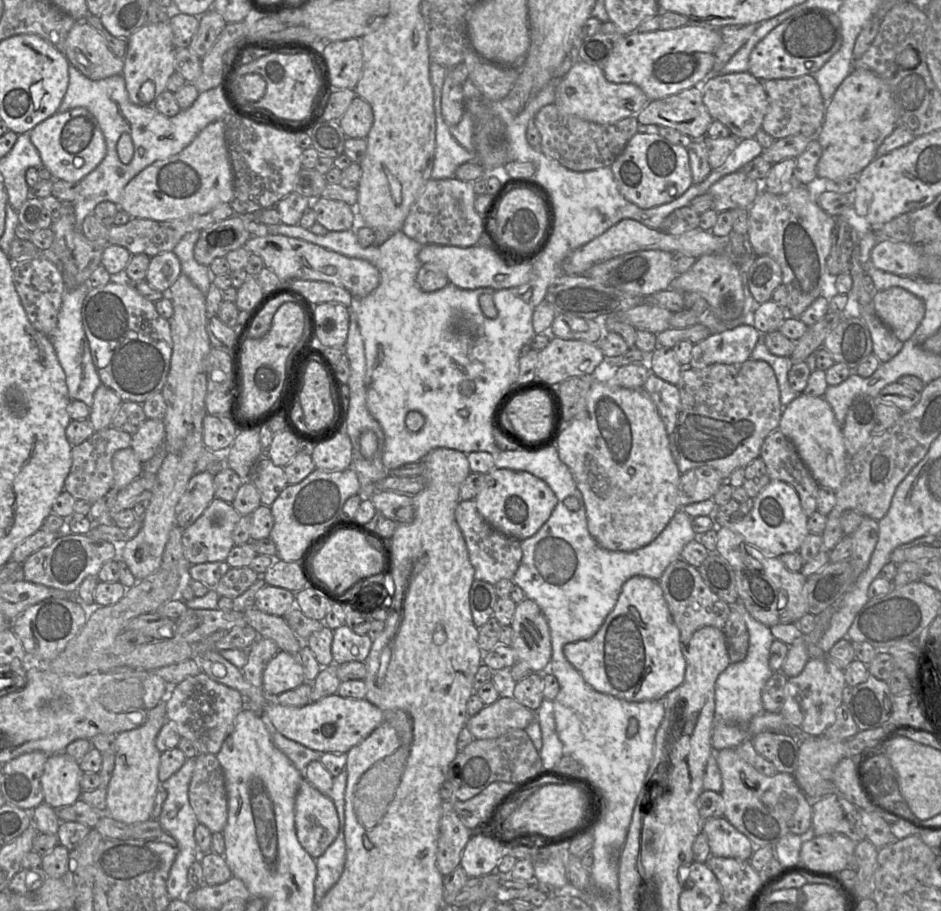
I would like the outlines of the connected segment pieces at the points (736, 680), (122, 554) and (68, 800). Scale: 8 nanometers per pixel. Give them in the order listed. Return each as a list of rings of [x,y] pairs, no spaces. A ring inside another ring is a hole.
[[[738,598],[735,604],[729,604],[743,617],[749,632],[749,647],[745,659],[730,665],[718,676],[715,683],[715,714],[711,744],[713,755],[709,758],[704,777],[703,789],[721,793],[722,777],[716,762],[716,753],[722,749],[735,749],[742,742],[750,739],[747,724],[753,717],[764,711],[762,689],[773,672],[769,666],[770,647],[775,640],[770,628],[754,619],[743,602]]]
[[[181,274],[168,290],[173,304],[170,330],[173,342],[170,369],[161,390],[167,411],[163,418],[167,455],[157,472],[156,490],[149,500],[138,534],[119,546],[118,561],[126,563],[137,580],[142,580],[161,567],[162,555],[170,531],[176,526],[176,506],[195,473],[196,462],[203,450],[203,419],[207,415],[206,359],[212,349],[207,332],[206,295]]]
[[[65,751],[50,755],[44,765],[43,774],[40,779],[44,794],[44,803],[55,809],[74,804],[80,799],[82,793],[80,778],[83,773],[79,763]]]

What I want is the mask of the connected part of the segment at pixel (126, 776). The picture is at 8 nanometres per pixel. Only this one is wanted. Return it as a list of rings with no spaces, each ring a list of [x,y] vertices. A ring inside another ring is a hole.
[[[163,699],[149,712],[146,722],[141,727],[116,735],[115,762],[107,787],[105,815],[128,825],[150,819],[160,788],[158,768],[161,752],[155,745],[155,739],[167,721],[166,699]]]

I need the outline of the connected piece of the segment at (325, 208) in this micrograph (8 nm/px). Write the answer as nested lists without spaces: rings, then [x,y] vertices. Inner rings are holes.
[[[322,197],[312,200],[311,207],[316,215],[316,222],[328,231],[346,231],[353,226],[353,208],[343,201]]]

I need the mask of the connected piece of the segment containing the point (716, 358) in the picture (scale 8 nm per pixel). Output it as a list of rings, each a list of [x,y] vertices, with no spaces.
[[[751,323],[711,334],[693,346],[690,367],[703,369],[712,364],[742,364],[751,358],[761,336]]]

